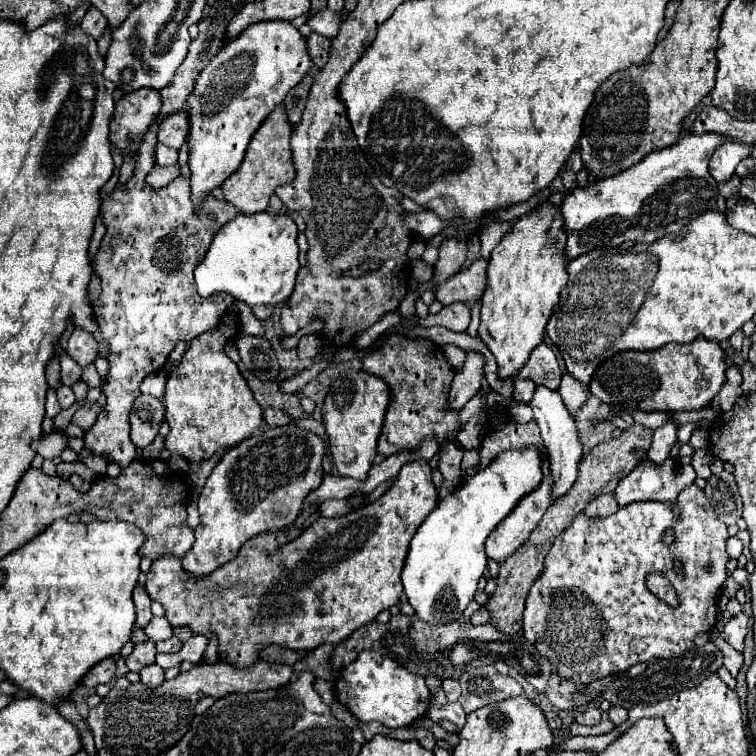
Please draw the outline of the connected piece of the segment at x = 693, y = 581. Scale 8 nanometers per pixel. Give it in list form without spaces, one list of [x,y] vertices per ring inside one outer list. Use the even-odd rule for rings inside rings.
[[[695,484],[687,486],[685,490],[679,492],[677,496],[677,506],[681,508],[681,520],[673,520],[673,504],[671,502],[633,502],[633,504],[627,504],[623,508],[619,508],[619,512],[611,514],[609,518],[599,518],[599,520],[591,520],[587,518],[585,514],[579,514],[579,518],[575,518],[575,522],[553,542],[549,554],[545,556],[545,566],[541,570],[541,578],[537,580],[537,586],[541,590],[541,598],[527,598],[527,604],[525,604],[525,612],[523,612],[523,636],[527,638],[527,642],[535,644],[537,650],[541,654],[547,654],[547,658],[551,658],[551,662],[557,662],[559,666],[559,674],[563,674],[563,678],[571,678],[573,682],[593,682],[597,678],[605,678],[613,672],[623,672],[631,666],[635,666],[637,662],[649,662],[653,656],[657,658],[677,658],[679,654],[683,654],[683,650],[689,650],[693,646],[693,638],[695,634],[699,632],[709,632],[717,620],[717,604],[715,604],[715,598],[719,594],[719,590],[723,588],[723,582],[727,580],[727,552],[725,552],[725,544],[727,544],[727,526],[715,516],[713,512],[713,506],[709,504],[709,500],[705,498],[703,490],[699,490]],[[671,530],[673,532],[673,548],[667,546],[663,542],[663,534]],[[679,560],[681,562],[681,574],[675,572],[673,568],[673,562]],[[653,570],[659,570],[659,572],[665,572],[667,578],[671,580],[671,584],[675,586],[677,590],[677,600],[679,604],[675,608],[667,606],[665,602],[661,602],[657,596],[653,596],[647,586],[645,586],[645,576],[647,572],[653,572]]]

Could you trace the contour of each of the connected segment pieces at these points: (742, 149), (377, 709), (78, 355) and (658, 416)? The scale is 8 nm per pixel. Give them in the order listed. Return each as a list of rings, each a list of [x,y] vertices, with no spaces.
[[[723,142],[723,144],[719,144],[711,156],[709,174],[717,182],[727,182],[735,174],[737,164],[743,158],[749,158],[751,152],[753,152],[753,148],[745,142]]]
[[[375,650],[359,652],[357,660],[341,672],[337,682],[337,698],[357,720],[377,720],[387,728],[411,726],[417,718],[425,716],[429,708],[429,688],[425,680]]]
[[[75,328],[69,338],[69,344],[67,344],[67,354],[79,366],[87,366],[87,364],[95,362],[95,358],[97,358],[97,342],[89,332]]]
[[[631,412],[635,422],[647,426],[647,428],[659,428],[667,422],[673,422],[673,416],[669,412]]]

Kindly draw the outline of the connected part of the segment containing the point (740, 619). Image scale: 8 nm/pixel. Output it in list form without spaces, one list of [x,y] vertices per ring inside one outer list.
[[[741,612],[737,616],[733,616],[725,628],[723,628],[723,638],[725,642],[729,642],[735,650],[743,652],[745,648],[745,636],[747,636],[747,624],[749,624],[749,618]]]

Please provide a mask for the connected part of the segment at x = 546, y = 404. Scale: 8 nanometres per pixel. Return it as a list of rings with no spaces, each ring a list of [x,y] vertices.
[[[537,386],[535,396],[531,400],[531,408],[535,412],[535,422],[541,428],[541,438],[549,450],[551,456],[551,476],[553,476],[553,488],[551,488],[551,502],[555,502],[557,498],[565,496],[571,486],[577,480],[577,470],[579,470],[579,462],[581,462],[581,442],[577,438],[577,430],[573,424],[571,414],[567,412],[559,392],[553,392],[549,388]]]

